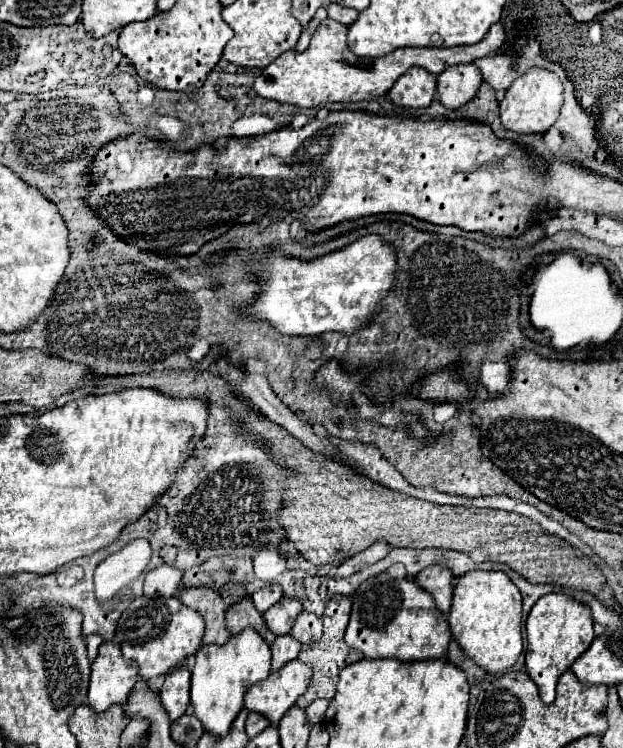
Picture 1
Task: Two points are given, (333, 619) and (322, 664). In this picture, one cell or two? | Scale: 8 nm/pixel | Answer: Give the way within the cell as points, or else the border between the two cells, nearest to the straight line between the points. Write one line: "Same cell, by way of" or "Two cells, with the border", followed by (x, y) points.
Same cell, by way of (331, 632), (332, 649)

